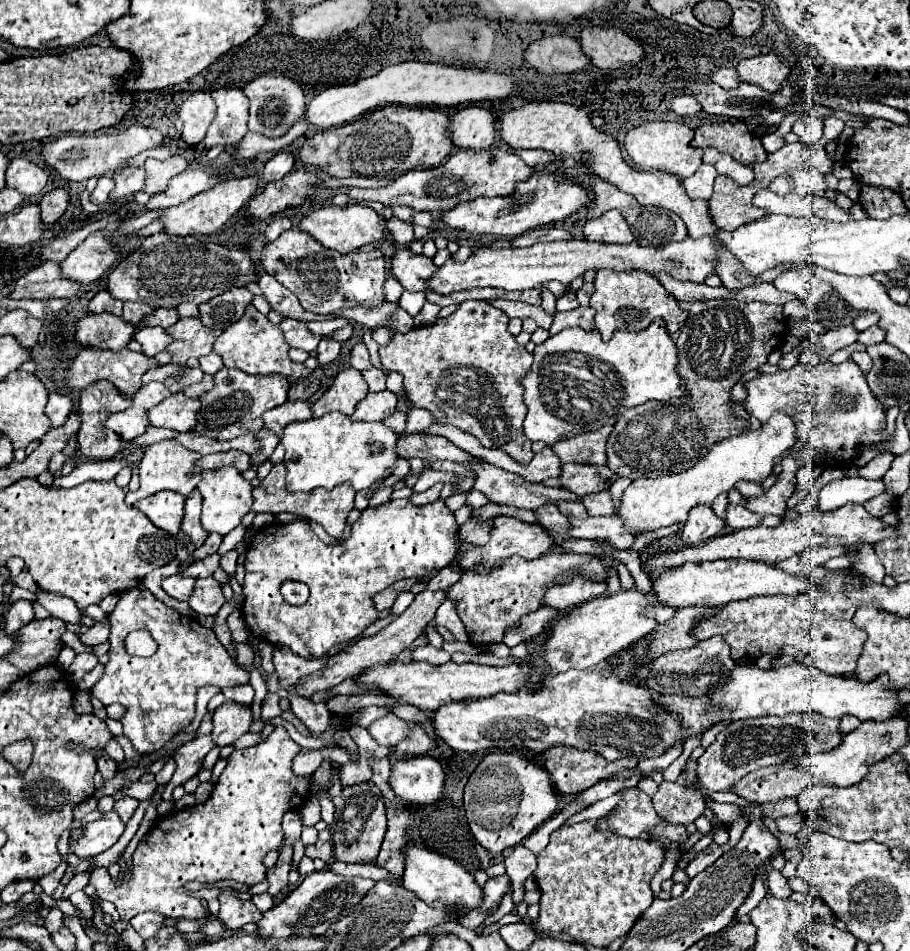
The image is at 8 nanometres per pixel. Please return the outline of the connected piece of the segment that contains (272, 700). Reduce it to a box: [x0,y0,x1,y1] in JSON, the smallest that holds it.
[261,693,281,723]

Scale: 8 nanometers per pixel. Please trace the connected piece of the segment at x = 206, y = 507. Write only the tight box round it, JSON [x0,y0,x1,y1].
[197,467,253,535]

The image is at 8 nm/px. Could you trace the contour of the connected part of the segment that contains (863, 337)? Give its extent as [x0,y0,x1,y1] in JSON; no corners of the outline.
[857,325,885,345]

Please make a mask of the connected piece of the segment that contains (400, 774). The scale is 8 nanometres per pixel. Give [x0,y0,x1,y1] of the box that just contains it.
[389,755,445,805]

